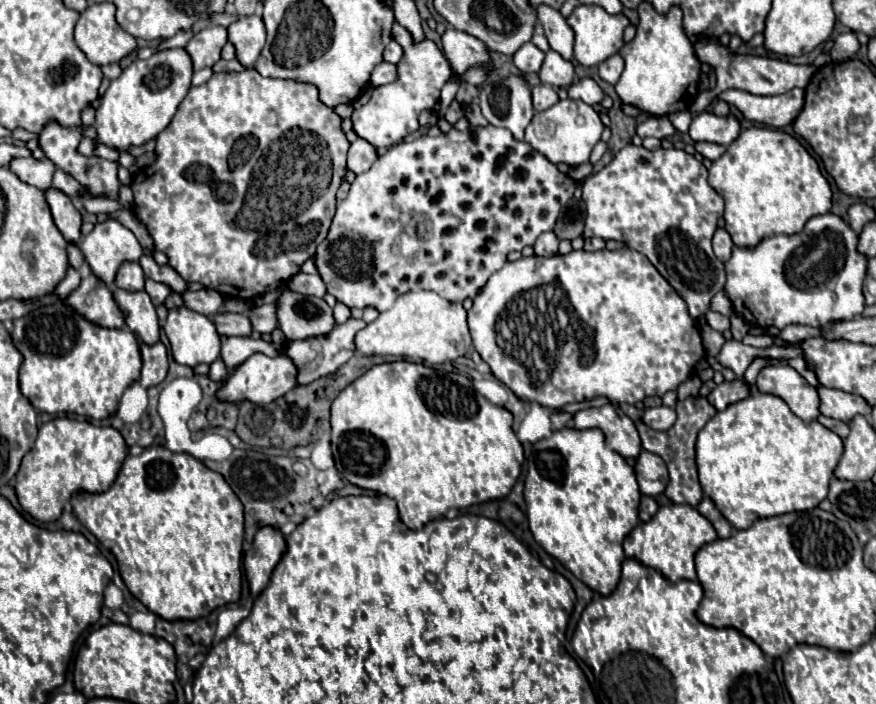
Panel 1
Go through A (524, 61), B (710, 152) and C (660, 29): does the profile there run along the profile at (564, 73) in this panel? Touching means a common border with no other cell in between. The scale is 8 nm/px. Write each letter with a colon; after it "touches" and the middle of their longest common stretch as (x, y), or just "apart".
A: touches (542, 63)
B: apart
C: apart

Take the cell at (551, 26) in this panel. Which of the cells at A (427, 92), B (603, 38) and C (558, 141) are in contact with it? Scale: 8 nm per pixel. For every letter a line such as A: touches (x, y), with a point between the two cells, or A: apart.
A: apart
B: touches (573, 36)
C: apart

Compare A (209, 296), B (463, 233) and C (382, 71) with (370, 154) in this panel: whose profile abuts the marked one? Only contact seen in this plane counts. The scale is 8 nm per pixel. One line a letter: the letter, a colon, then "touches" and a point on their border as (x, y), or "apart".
A: apart
B: touches (370, 165)
C: apart

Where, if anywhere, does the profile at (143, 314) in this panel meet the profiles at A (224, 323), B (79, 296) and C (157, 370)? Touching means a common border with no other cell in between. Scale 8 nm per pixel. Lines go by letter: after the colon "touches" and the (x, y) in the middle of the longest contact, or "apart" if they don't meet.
A: apart
B: touches (119, 307)
C: touches (148, 343)

